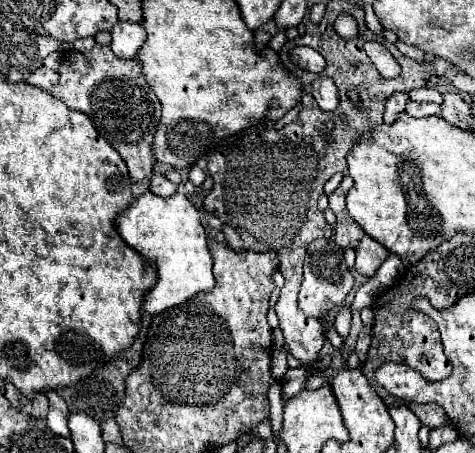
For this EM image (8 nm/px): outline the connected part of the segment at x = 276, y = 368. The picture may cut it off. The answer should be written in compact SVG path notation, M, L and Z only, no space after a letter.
M276 348L276 350L274 350L270 368L272 368L272 374L274 374L276 380L282 380L282 378L284 378L284 374L286 374L286 370L288 370L288 364L286 364L286 352L284 352L282 348Z

